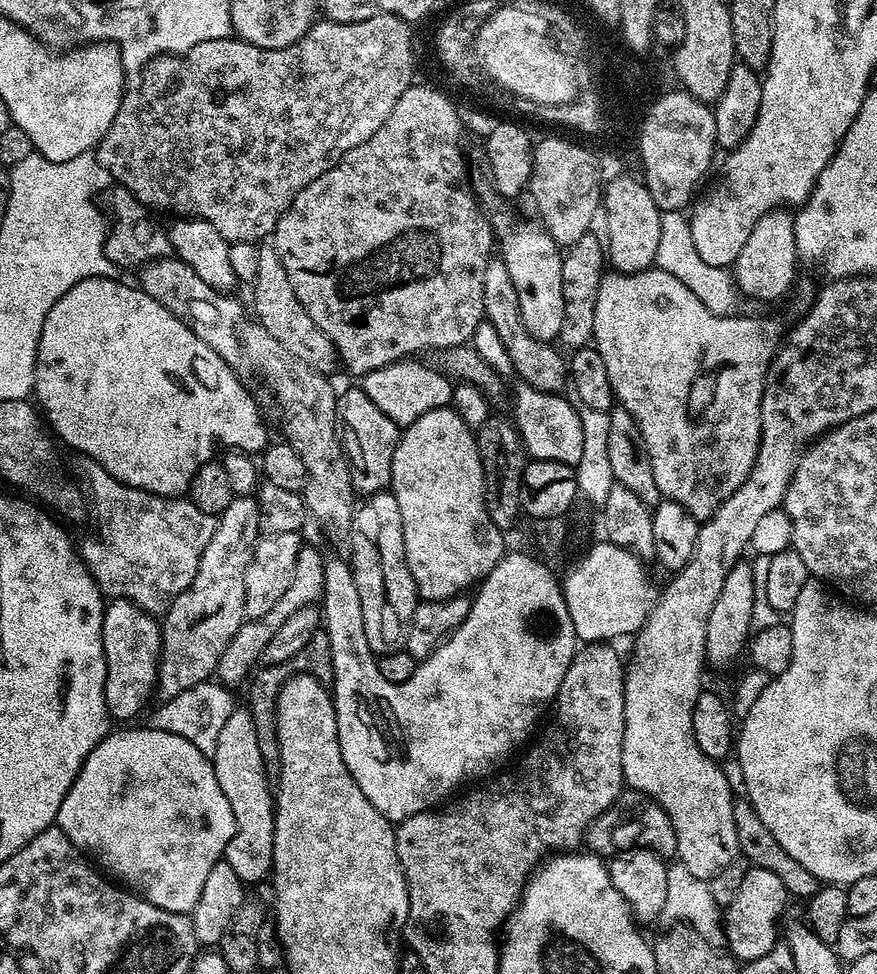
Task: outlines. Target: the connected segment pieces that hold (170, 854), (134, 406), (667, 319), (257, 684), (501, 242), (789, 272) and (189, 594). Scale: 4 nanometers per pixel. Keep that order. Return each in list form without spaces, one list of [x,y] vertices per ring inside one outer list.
[[[136,726],[121,727],[124,728],[121,732],[109,731],[104,740],[98,742],[98,746],[94,746],[94,750],[80,767],[78,778],[70,786],[66,798],[62,798],[62,806],[56,815],[56,824],[64,831],[66,838],[70,838],[70,842],[76,848],[88,854],[93,852],[113,872],[111,875],[121,885],[127,886],[133,893],[143,896],[144,899],[162,910],[191,914],[198,898],[202,895],[202,886],[206,883],[210,870],[214,870],[214,866],[222,859],[230,838],[236,832],[234,810],[230,810],[230,802],[226,802],[226,794],[222,794],[222,786],[218,786],[218,778],[214,774],[211,759],[204,756],[202,750],[198,750],[198,746],[194,746],[191,742],[186,742],[186,738],[178,738],[178,734],[170,734],[166,730],[158,730],[151,726],[132,727]]]
[[[99,276],[70,286],[70,290],[66,290],[66,294],[62,294],[62,298],[58,298],[54,306],[50,306],[50,314],[46,314],[46,322],[42,326],[42,334],[38,342],[32,391],[35,403],[46,413],[47,427],[57,437],[60,435],[74,451],[81,452],[81,457],[101,464],[122,484],[153,492],[155,496],[180,498],[187,493],[196,471],[213,459],[212,447],[215,444],[225,444],[223,447],[228,450],[256,454],[269,443],[270,437],[265,426],[260,424],[259,414],[252,412],[253,396],[250,394],[244,396],[243,390],[236,388],[236,376],[232,371],[234,371],[233,365],[226,363],[214,349],[206,346],[206,342],[199,340],[181,320],[174,318],[174,314],[170,314],[170,310],[166,310],[162,302],[150,298],[150,294],[146,294],[138,286],[132,285],[131,288],[130,285],[123,284],[120,278]]]
[[[655,266],[645,270],[645,272],[618,272],[615,270],[605,271],[600,277],[600,285],[598,286],[598,296],[594,302],[594,330],[592,331],[592,339],[594,347],[598,350],[598,354],[602,354],[602,362],[606,366],[606,374],[610,374],[610,386],[612,387],[613,397],[629,412],[634,418],[634,422],[640,431],[640,437],[644,443],[646,454],[650,458],[650,466],[654,470],[654,482],[658,486],[661,497],[666,500],[673,500],[683,506],[697,522],[703,522],[712,517],[718,510],[718,506],[726,498],[730,498],[730,494],[734,494],[734,490],[738,490],[738,486],[742,486],[742,482],[746,482],[746,478],[750,474],[750,470],[756,461],[758,454],[758,446],[760,445],[760,407],[762,406],[762,394],[764,393],[764,378],[768,374],[768,365],[777,354],[782,343],[782,332],[780,336],[780,324],[776,320],[763,320],[760,316],[740,316],[741,314],[733,314],[731,316],[719,316],[710,310],[706,310],[706,306],[702,306],[702,302],[698,302],[698,298],[692,293],[683,282],[678,282],[678,278],[674,278],[674,274],[666,274]]]
[[[322,628],[317,629],[314,635],[311,636],[310,642],[294,658],[286,661],[286,665],[288,668],[283,668],[281,664],[270,664],[261,667],[251,677],[250,683],[247,685],[247,688],[249,688],[246,707],[249,714],[254,718],[254,734],[258,738],[258,750],[262,753],[264,769],[269,781],[272,782],[280,778],[280,747],[278,746],[278,726],[276,725],[276,699],[280,693],[280,688],[292,675],[297,674],[307,674],[323,684],[331,683],[333,658],[330,654],[329,636]]]
[[[487,175],[475,177],[474,191],[477,201],[485,209],[492,235],[498,241],[498,256],[503,260],[510,278],[514,282],[514,294],[518,294],[518,310],[526,330],[534,338],[552,342],[559,337],[564,317],[564,299],[562,298],[562,248],[551,231],[532,224],[520,224],[520,220],[498,199],[498,193],[492,187]]]
[[[777,210],[767,212],[750,230],[746,246],[738,254],[734,265],[736,287],[752,300],[776,300],[788,292],[792,278],[796,274],[798,257],[794,242],[794,216],[791,211]]]
[[[255,495],[233,496],[230,506],[218,517],[206,550],[202,550],[202,562],[198,562],[194,582],[174,598],[162,617],[160,669],[156,671],[155,686],[161,701],[190,690],[190,686],[209,683],[216,676],[222,650],[230,646],[230,638],[238,634],[246,619],[246,570],[261,535]]]

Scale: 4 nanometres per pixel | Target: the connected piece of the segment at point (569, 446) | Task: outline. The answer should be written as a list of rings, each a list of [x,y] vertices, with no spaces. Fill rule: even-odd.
[[[524,381],[514,390],[513,423],[525,453],[533,460],[556,461],[576,467],[583,453],[582,422],[579,411],[559,393],[540,391]]]

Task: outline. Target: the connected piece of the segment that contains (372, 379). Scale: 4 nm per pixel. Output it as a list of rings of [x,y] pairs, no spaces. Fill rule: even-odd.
[[[405,358],[395,360],[381,368],[370,370],[362,377],[362,387],[366,398],[390,418],[397,426],[407,426],[418,422],[422,414],[430,414],[430,410],[447,408],[452,402],[453,381],[445,376],[439,367],[431,368],[428,364],[419,364],[419,359]]]

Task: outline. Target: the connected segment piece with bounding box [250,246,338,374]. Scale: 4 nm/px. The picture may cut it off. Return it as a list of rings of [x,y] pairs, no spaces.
[[[263,247],[257,249],[258,267],[250,286],[255,321],[282,343],[286,350],[290,350],[290,354],[294,354],[294,358],[298,358],[298,362],[310,366],[315,372],[331,373],[331,368],[337,367],[338,364],[336,348],[322,334],[322,330],[318,330],[318,326],[314,326],[310,314],[306,314],[302,302],[298,302],[275,247]]]

